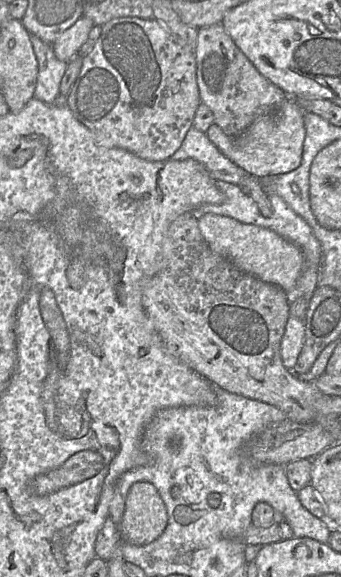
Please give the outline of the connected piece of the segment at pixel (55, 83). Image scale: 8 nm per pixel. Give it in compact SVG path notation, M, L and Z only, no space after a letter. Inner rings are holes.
M30 35L30 40L38 62L34 97L46 104L53 104L60 93L60 82L68 63L56 58L52 44L35 35Z

